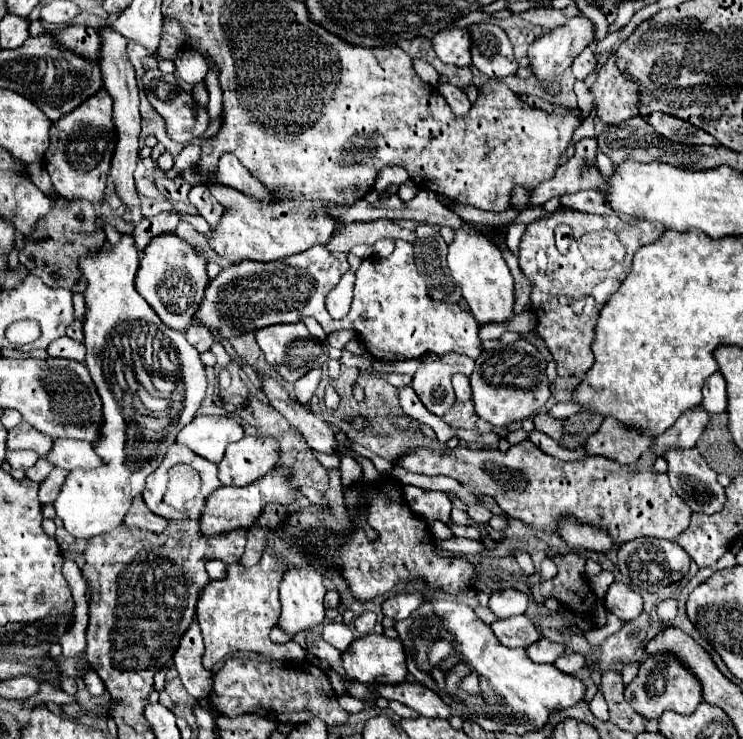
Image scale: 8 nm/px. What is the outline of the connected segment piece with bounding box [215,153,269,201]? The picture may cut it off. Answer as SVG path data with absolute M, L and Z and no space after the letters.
M233 153L221 155L215 179L221 181L223 185L235 187L235 189L239 189L239 191L243 191L243 193L251 193L253 197L259 197L259 199L263 199L263 201L269 199L267 189L265 189L255 177L251 177L251 173L239 163L239 159L237 159Z

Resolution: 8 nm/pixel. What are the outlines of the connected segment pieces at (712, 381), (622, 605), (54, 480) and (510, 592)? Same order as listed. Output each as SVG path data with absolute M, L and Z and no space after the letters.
M715 371L703 385L703 407L709 413L727 411L727 389L725 389L725 379L719 371Z
M611 583L609 593L605 595L605 609L609 609L621 621L637 619L643 611L643 599L637 591L629 589L623 583Z
M53 469L49 475L47 475L47 479L45 481L41 481L39 483L39 501L43 503L43 505L47 505L47 503L53 503L53 499L59 495L59 491L61 491L61 485L63 485L63 481L65 481L65 477L67 477L67 469Z
M507 587L507 589L495 591L495 593L491 595L489 607L491 607L491 611L493 611L499 619L507 619L507 617L525 613L527 601L529 601L529 595L527 595L527 593L521 593L521 591L517 591L517 589Z

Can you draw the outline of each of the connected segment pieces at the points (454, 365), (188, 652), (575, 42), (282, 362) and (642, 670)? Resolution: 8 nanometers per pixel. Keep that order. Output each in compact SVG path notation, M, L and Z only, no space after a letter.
M445 353L435 361L419 361L419 369L415 371L411 385L431 413L441 417L455 403L451 377L455 373L467 373L467 365L475 365L475 359L459 353Z
M193 621L191 629L187 629L185 637L181 639L181 645L173 655L173 665L179 671L179 679L183 681L187 693L191 693L197 699L205 697L211 691L211 681L213 681L213 673L207 671L201 663L203 649L205 647L199 623Z
M577 15L577 17L571 17L565 25L557 27L557 29L551 29L547 35L539 37L533 41L533 45L529 47L529 59L531 59L531 69L537 77L537 81L541 85L547 85L547 83L553 83L553 81L559 81L563 71L567 67L571 67L573 59L587 47L595 41L595 25L589 17L585 15Z
M289 323L289 325L271 325L255 331L255 339L265 353L265 361L277 369L277 373L293 383L299 377L303 377L307 371L321 367L321 353L323 353L323 343L317 339L311 339L307 327L303 323Z
M657 653L655 657L645 657L639 663L639 673L633 683L625 689L625 699L629 705L645 719L659 719L663 711L677 711L681 715L691 715L703 701L703 689L699 679L671 653Z

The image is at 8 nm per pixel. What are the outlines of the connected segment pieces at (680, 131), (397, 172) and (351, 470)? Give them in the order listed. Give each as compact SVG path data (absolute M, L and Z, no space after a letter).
M651 113L649 119L651 127L657 129L657 133L661 133L665 139L673 141L673 143L687 143L687 145L697 145L697 143L705 143L705 145L715 145L715 137L711 137L709 133L705 133L703 129L671 117L667 113Z
M395 165L383 167L375 179L375 189L383 193L387 185L401 185L405 181L407 181L407 171L403 167L395 167Z
M342 456L340 463L342 488L348 487L362 478L362 470L350 456Z

